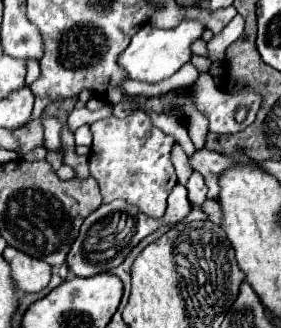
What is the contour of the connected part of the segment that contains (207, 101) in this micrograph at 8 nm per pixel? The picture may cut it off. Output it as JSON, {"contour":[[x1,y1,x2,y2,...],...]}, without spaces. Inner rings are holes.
{"contour":[[202,75,196,83,196,103,198,109,208,117,210,121,210,131,212,133,238,133,252,124,262,99,258,93,244,91,231,94,214,85,212,75],[240,107,248,109,248,117,242,123,236,123,234,117]]}

